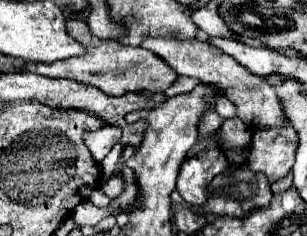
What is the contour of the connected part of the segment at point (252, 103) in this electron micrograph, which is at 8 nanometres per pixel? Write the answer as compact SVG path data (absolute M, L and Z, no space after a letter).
M169 34L169 36L149 36L141 42L141 48L155 52L159 58L171 64L173 70L181 76L193 76L201 82L213 82L217 86L223 86L227 90L227 98L237 106L237 116L249 128L265 128L265 126L283 124L283 110L275 90L271 90L261 76L251 74L247 68L239 66L231 56L223 54L221 50L215 50L207 42L199 42L195 38L179 38L175 34L171 38Z

